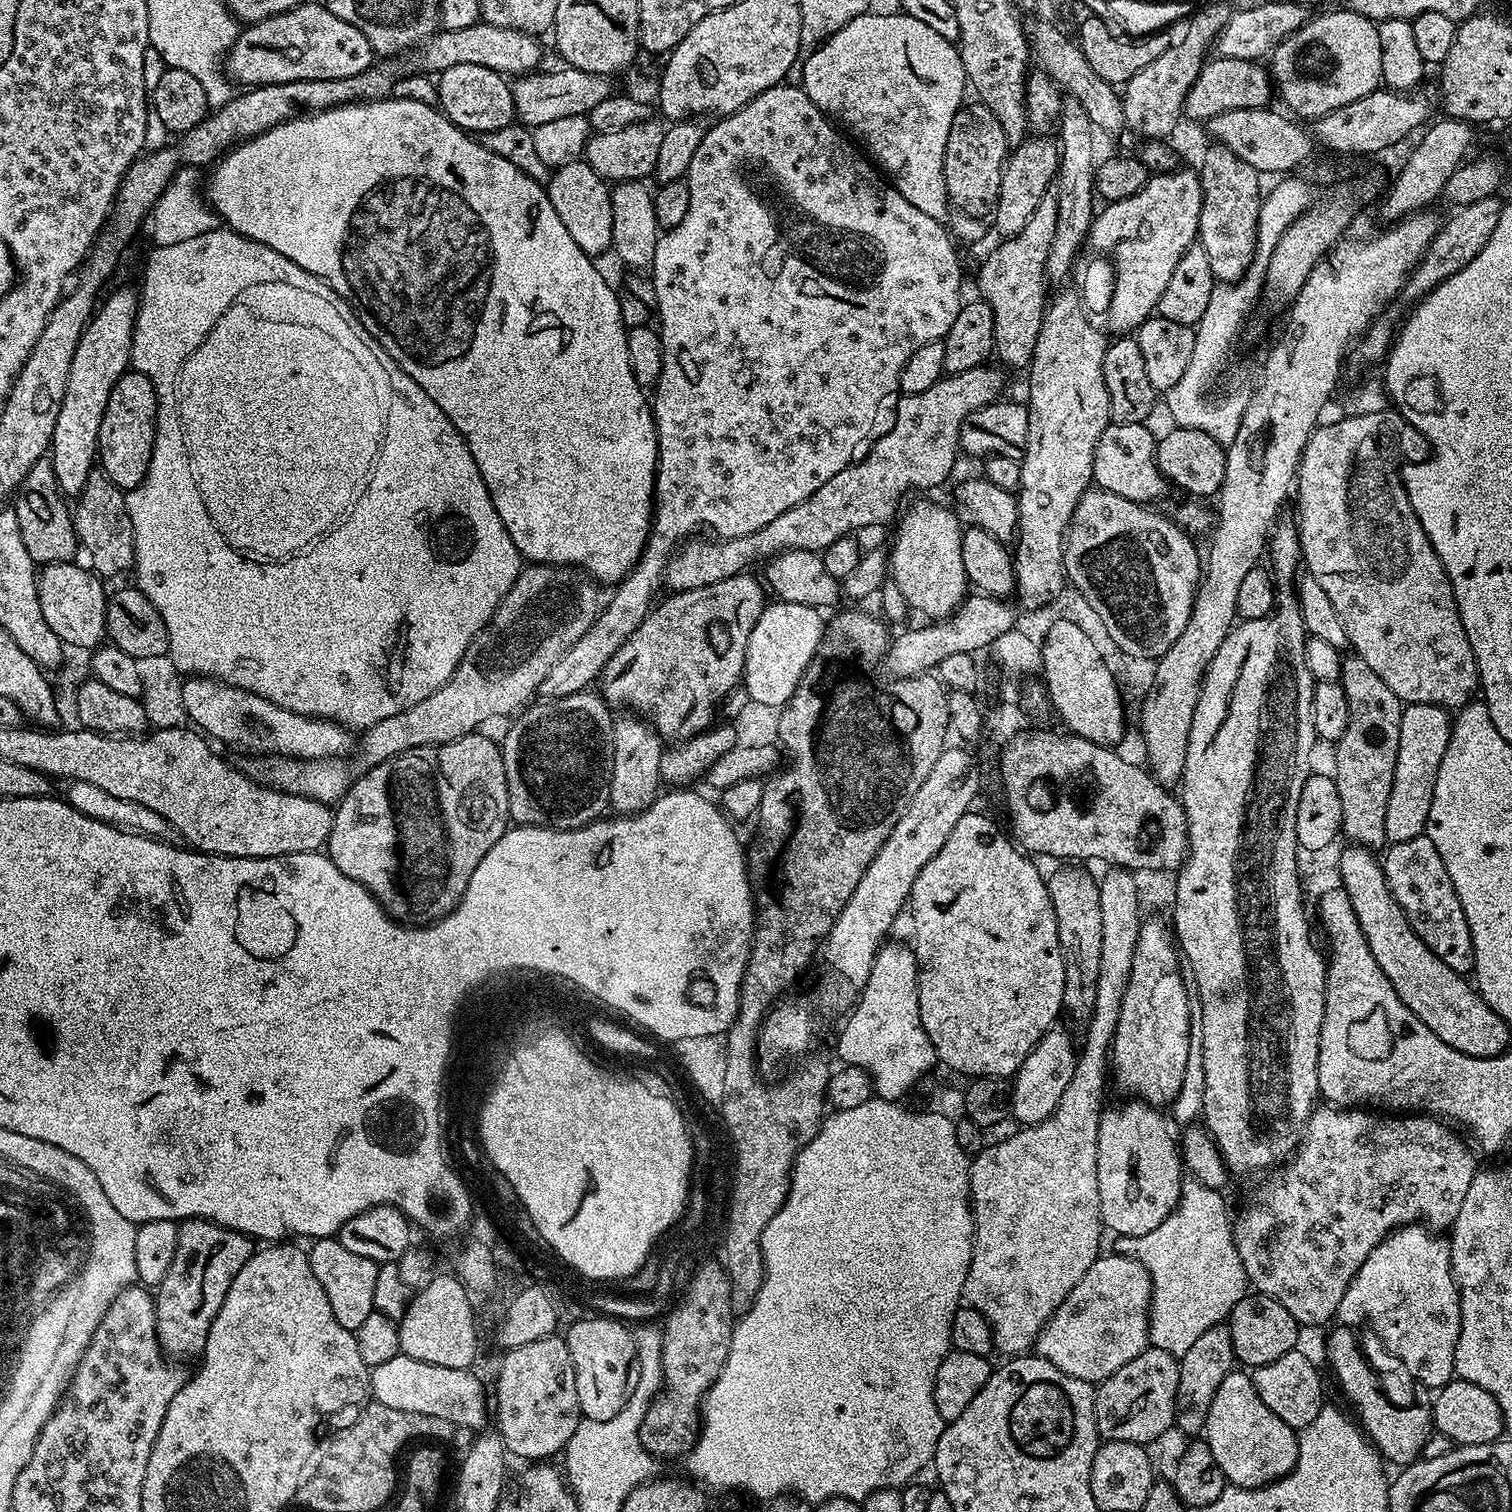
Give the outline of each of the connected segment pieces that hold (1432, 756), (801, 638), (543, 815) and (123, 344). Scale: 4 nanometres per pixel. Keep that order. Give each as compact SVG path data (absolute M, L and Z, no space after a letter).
M1410 704L1405 707L1398 734L1398 762L1394 766L1390 802L1386 805L1386 841L1397 844L1425 835L1438 766L1442 766L1442 754L1446 754L1446 746L1452 737L1452 721L1449 709L1440 708L1437 704Z
M773 601L765 605L764 612L751 631L744 663L744 689L751 700L769 706L783 707L793 696L813 656L819 649L826 627L821 611L801 603Z
M591 691L548 698L543 701L545 704L533 703L511 721L513 724L509 726L504 740L502 739L502 751L506 766L508 815L513 825L534 828L581 828L605 815L604 808L609 807L608 795L614 758L614 715L612 716L613 709L603 695Z
M120 288L110 293L84 327L82 338L74 350L74 362L70 362L70 378L66 382L66 398L62 398L62 410L58 410L58 422L50 445L52 469L65 497L79 496L94 471L106 402L110 402L110 394L118 378L122 378L130 368L137 307L135 291Z

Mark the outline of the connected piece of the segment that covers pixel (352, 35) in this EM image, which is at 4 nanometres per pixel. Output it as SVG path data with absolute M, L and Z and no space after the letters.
M305 2L286 14L247 25L226 53L226 72L237 85L285 84L299 80L350 78L362 74L374 63L374 53L366 34L350 26L323 3Z

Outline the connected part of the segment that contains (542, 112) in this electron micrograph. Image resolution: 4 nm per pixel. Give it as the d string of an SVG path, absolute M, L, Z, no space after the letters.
M560 66L557 72L544 71L521 75L510 84L516 107L516 120L532 130L543 123L557 121L558 118L571 118L575 115L587 117L588 112L594 110L594 106L606 102L606 98L614 94L613 81L602 74L590 74L567 66Z

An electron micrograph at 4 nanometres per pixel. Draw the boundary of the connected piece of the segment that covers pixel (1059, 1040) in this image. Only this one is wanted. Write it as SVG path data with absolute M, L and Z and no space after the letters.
M1054 1026L1039 1040L1026 1054L1026 1062L1017 1070L1012 1085L1012 1110L1011 1119L1017 1120L1017 1125L1027 1126L1037 1124L1050 1114L1062 1102L1062 1094L1066 1091L1066 1086L1070 1086L1070 1078L1074 1078L1074 1066L1076 1065L1077 1049L1072 1049L1072 1036L1068 1032L1063 1032L1060 1026Z

